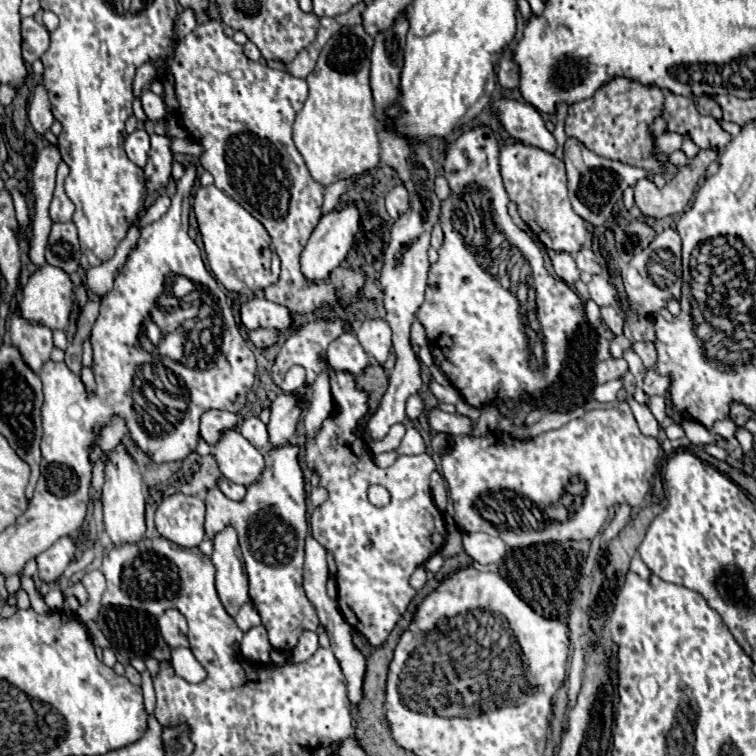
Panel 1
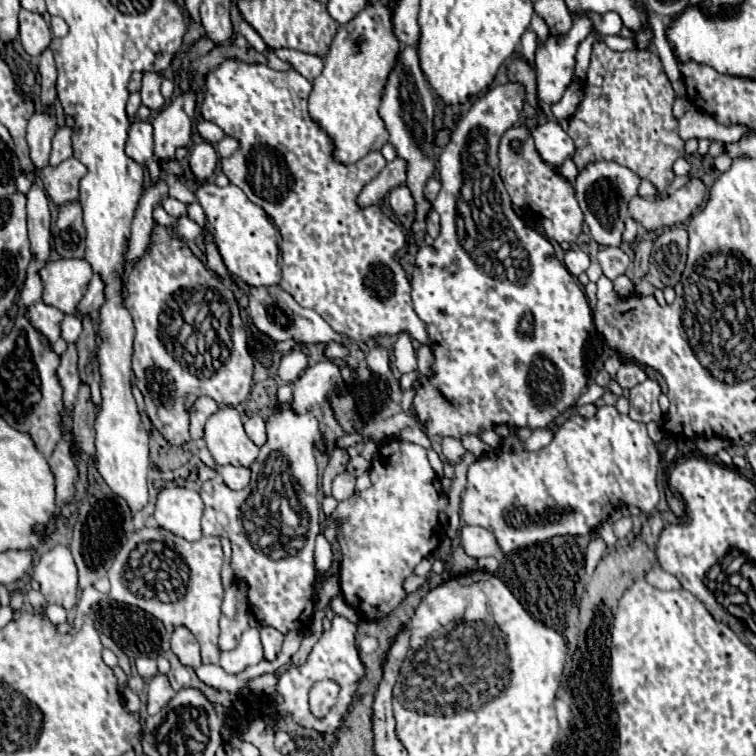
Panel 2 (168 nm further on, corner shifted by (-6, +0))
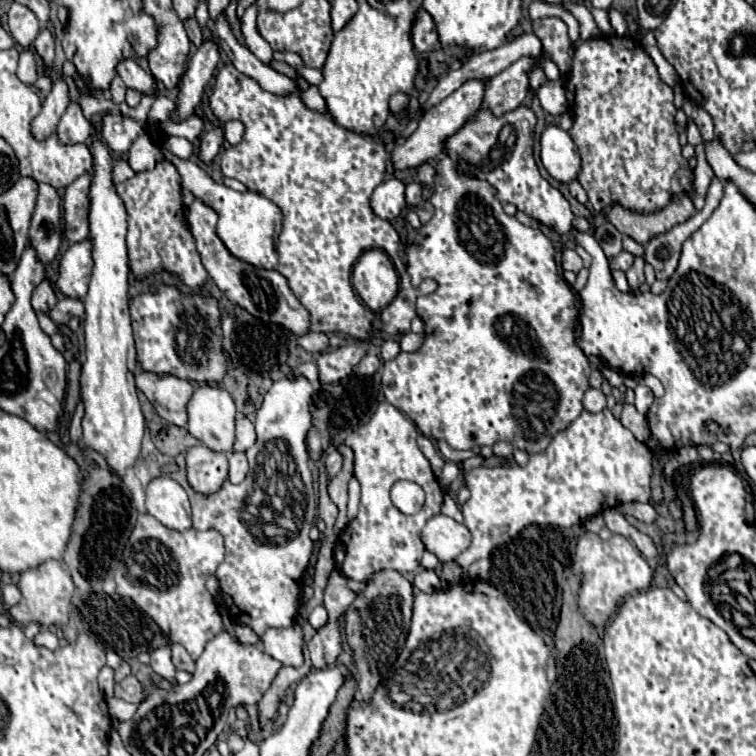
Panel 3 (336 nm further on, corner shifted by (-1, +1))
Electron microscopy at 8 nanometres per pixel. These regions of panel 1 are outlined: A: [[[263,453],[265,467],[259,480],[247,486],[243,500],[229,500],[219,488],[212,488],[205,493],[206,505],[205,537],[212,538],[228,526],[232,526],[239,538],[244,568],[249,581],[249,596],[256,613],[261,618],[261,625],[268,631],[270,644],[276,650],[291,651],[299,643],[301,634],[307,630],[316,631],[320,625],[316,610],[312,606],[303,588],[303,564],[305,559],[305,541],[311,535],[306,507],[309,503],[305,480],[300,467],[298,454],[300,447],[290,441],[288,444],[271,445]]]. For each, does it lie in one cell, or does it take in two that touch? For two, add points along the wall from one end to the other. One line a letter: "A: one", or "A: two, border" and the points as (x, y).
A: one

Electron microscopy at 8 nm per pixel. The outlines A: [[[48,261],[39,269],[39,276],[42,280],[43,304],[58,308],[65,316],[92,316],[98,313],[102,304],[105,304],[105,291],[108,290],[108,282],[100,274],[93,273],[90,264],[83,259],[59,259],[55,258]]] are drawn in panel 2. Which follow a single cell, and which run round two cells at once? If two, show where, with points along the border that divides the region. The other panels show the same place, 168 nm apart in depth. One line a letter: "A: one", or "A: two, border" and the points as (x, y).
A: two, border (93, 273), (77, 306), (77, 313), (79, 315)

